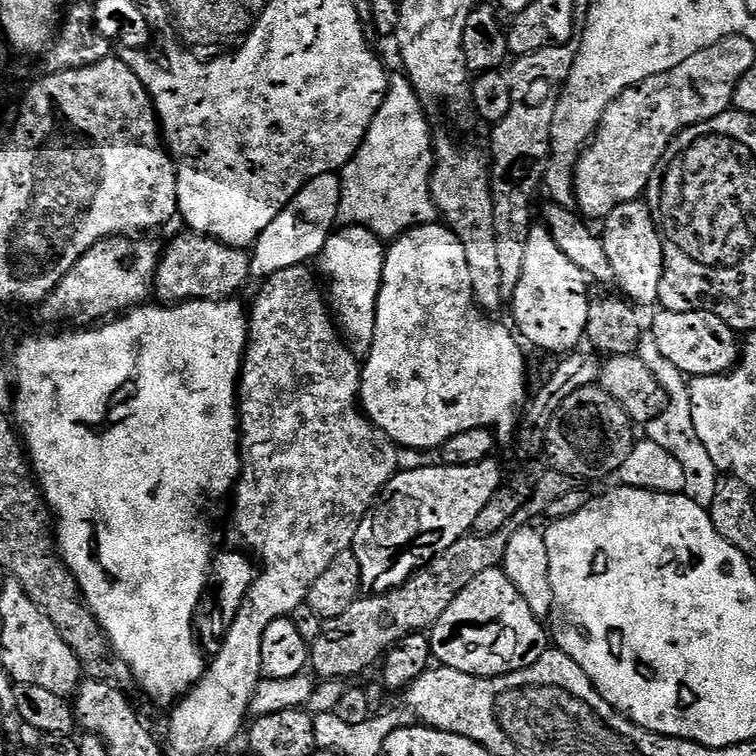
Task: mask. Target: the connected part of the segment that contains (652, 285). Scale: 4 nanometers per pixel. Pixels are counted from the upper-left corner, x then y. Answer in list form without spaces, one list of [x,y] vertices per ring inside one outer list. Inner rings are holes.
[[[639,199],[620,204],[602,224],[604,249],[606,258],[609,259],[615,287],[620,287],[619,291],[636,306],[655,305],[659,301],[664,269],[664,242],[658,220],[653,209],[651,212],[644,203],[643,199]]]

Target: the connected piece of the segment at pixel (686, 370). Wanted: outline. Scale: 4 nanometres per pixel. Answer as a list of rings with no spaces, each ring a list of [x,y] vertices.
[[[657,311],[650,331],[663,358],[672,362],[688,378],[693,376],[721,376],[738,360],[738,336],[722,318],[709,312]]]

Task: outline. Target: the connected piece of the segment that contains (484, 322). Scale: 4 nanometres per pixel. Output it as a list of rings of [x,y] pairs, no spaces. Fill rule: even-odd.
[[[433,222],[422,224],[404,232],[387,245],[384,254],[384,269],[382,270],[382,286],[376,303],[376,321],[374,322],[374,342],[370,346],[370,354],[363,357],[360,370],[360,402],[359,405],[365,416],[376,425],[377,429],[391,443],[404,448],[439,449],[449,436],[457,436],[475,428],[487,428],[493,433],[517,431],[522,419],[522,409],[529,399],[528,384],[524,381],[524,352],[516,345],[517,337],[507,323],[495,324],[487,320],[472,297],[470,283],[470,266],[466,266],[466,250],[462,242],[443,223]]]

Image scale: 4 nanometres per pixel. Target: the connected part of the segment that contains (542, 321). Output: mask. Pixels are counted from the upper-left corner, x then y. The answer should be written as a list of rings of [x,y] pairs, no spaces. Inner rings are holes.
[[[533,226],[526,242],[526,255],[522,258],[522,278],[518,278],[518,286],[510,298],[511,323],[515,331],[544,352],[569,354],[577,351],[585,339],[588,287],[590,284],[584,272],[578,270],[562,250],[558,250],[548,229]]]

